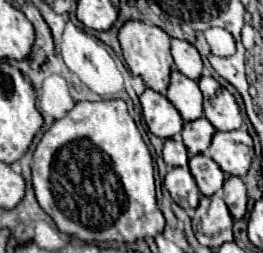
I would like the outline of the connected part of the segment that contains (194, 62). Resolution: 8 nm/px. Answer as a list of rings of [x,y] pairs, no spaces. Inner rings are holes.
[[[173,39],[171,53],[173,53],[173,59],[175,59],[175,69],[179,73],[183,73],[185,77],[189,77],[193,81],[197,81],[203,75],[201,55],[199,55],[199,51],[191,43]]]

